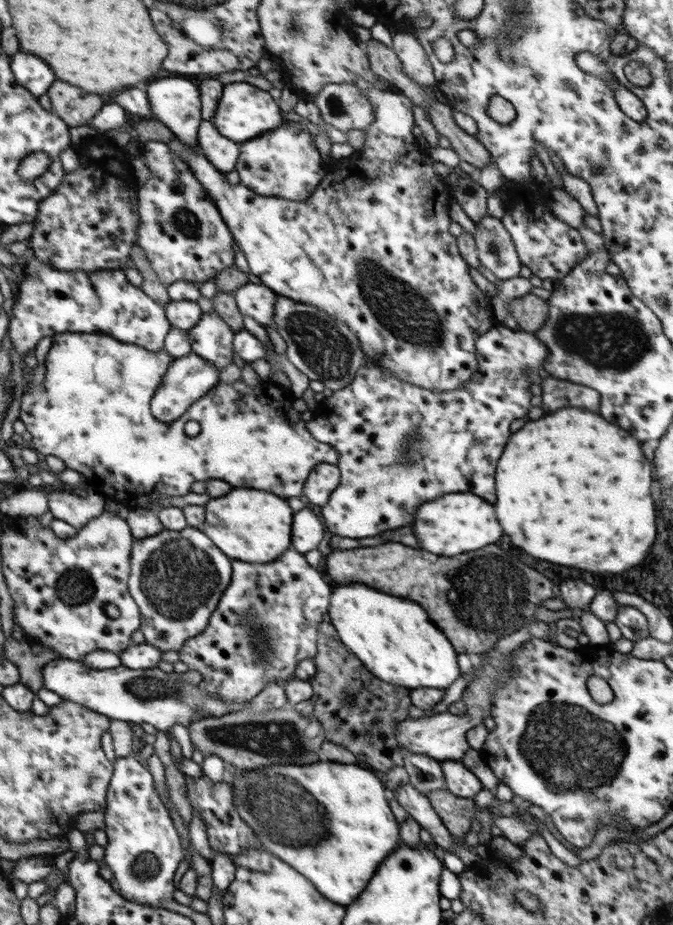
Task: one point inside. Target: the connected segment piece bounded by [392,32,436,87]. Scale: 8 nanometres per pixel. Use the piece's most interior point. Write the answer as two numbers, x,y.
414,59

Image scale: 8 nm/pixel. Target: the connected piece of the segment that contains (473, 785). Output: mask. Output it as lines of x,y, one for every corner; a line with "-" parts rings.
454,760
442,761
441,764
444,782
446,782
445,789
448,792
462,798
472,799
483,789
476,774
470,771
466,765

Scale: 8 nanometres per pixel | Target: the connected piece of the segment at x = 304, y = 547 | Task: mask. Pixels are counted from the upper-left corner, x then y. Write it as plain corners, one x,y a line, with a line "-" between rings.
311,509
296,512
292,524
292,546
303,555
304,552
318,548
318,544
324,538
324,527

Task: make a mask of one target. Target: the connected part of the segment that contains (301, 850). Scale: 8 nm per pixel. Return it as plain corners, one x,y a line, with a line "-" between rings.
316,762
312,766
272,764
254,770
232,769
232,772
234,780
230,785
234,787
238,815
254,829
262,848
282,858
282,862
290,862
289,865
300,874
306,874
306,878
310,878
318,892
330,902
348,906
357,900
370,882
372,872
376,872
380,862
402,841
400,825
384,794
386,786
364,768

